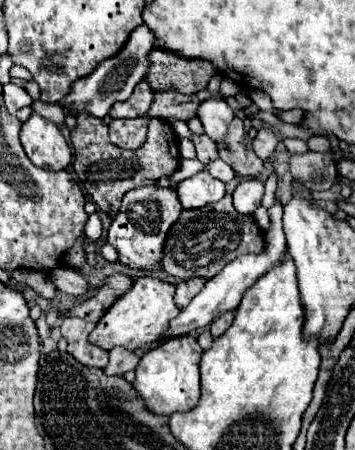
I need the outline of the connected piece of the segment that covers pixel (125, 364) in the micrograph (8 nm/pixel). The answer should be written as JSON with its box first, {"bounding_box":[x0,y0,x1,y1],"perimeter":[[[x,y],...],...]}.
{"bounding_box":[105,348,139,376],"perimeter":[[[113,348],[109,350],[109,364],[105,366],[107,376],[121,376],[129,370],[135,370],[139,362],[139,356],[135,352],[129,352],[125,348]]]}

